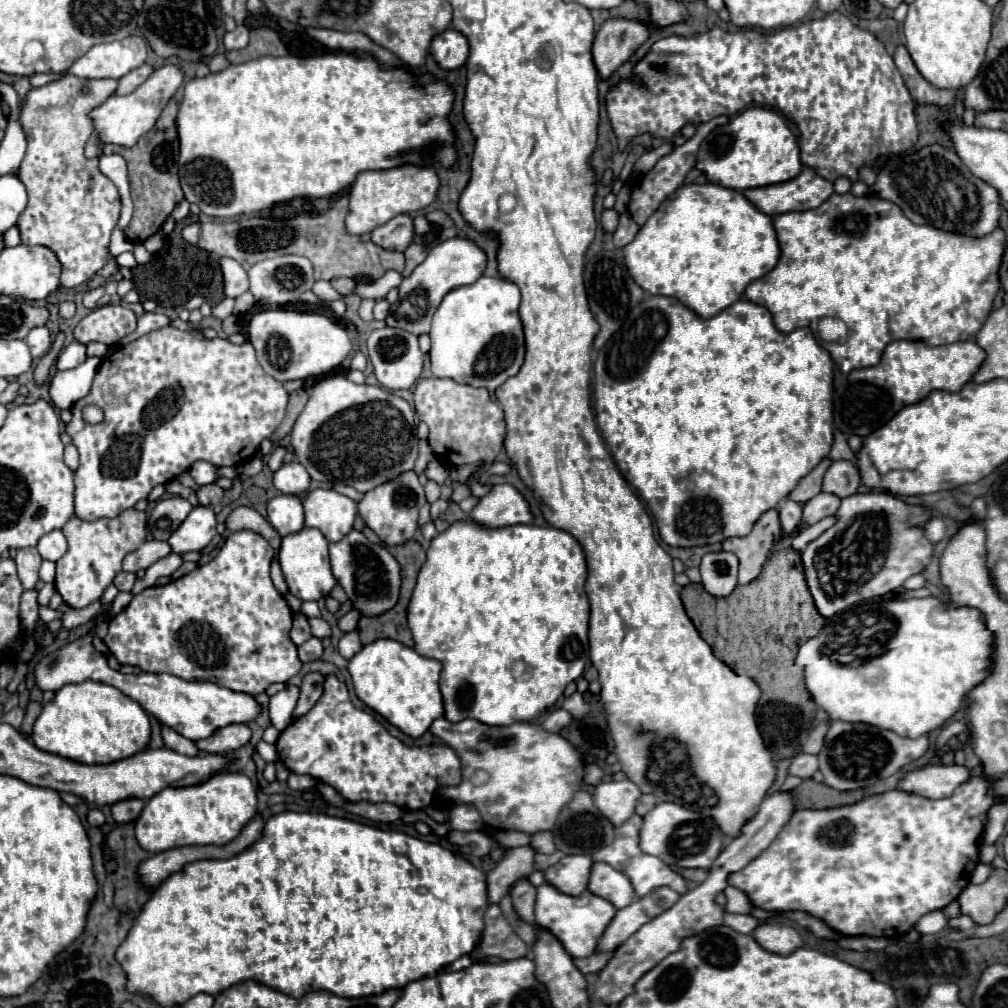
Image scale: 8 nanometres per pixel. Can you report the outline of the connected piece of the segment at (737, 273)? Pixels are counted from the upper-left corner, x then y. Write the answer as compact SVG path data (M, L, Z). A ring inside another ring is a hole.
M707 182L687 184L671 194L641 226L635 240L623 248L623 256L629 274L643 290L675 296L691 310L697 310L701 318L711 318L737 302L753 280L769 274L777 266L781 250L771 216L757 210L741 192Z

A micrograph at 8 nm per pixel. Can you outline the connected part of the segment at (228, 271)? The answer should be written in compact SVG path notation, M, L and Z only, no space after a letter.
M221 258L221 270L223 270L223 286L225 286L225 296L237 298L249 288L249 278L245 268L233 260L233 258Z

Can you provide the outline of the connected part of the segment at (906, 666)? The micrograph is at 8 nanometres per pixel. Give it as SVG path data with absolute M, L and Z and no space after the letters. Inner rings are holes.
M929 596L929 598L911 598L911 600L891 600L891 602L873 602L873 600L869 600L869 602L863 602L861 606L855 606L851 610L847 610L837 622L827 622L815 638L809 638L799 648L799 654L797 654L795 662L799 666L803 666L803 670L805 670L805 684L807 684L807 690L811 692L815 704L819 708L823 708L829 714L831 720L865 722L865 724L871 724L871 726L881 726L883 730L893 730L895 734L901 734L901 736L907 736L907 738L919 738L921 734L927 734L935 728L941 728L961 708L961 702L963 702L965 694L969 690L973 690L975 686L979 686L991 674L993 656L995 656L993 642L995 642L995 634L985 626L983 614L975 608L945 606L939 598L933 598L933 596Z

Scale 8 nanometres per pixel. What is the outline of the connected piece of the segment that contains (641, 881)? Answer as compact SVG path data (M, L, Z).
M635 814L635 816L629 818L625 824L621 824L619 828L615 828L615 830L617 830L615 842L609 844L609 846L605 846L605 850L599 850L597 854L593 854L593 860L595 860L595 862L607 862L607 864L611 864L613 868L619 868L619 870L631 880L631 884L633 884L637 896L645 896L647 892L651 892L653 888L659 888L659 886L663 886L663 884L669 886L669 888L673 888L673 890L677 890L679 894L685 894L685 892L687 892L687 880L685 880L685 878L681 878L679 874L675 874L675 872L673 872L665 862L661 862L659 858L641 852L641 848L639 848L639 828L641 828L641 820L643 820L643 818Z

